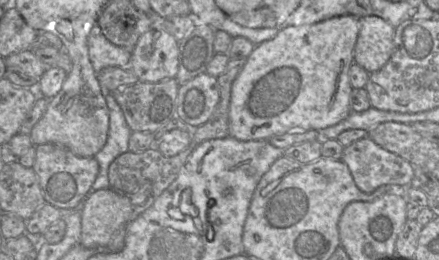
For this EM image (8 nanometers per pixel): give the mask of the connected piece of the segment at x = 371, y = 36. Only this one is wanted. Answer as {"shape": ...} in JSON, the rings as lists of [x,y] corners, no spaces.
{"shape":[[[379,16],[359,19],[359,33],[354,47],[354,62],[368,73],[381,69],[394,49],[395,28]]]}

